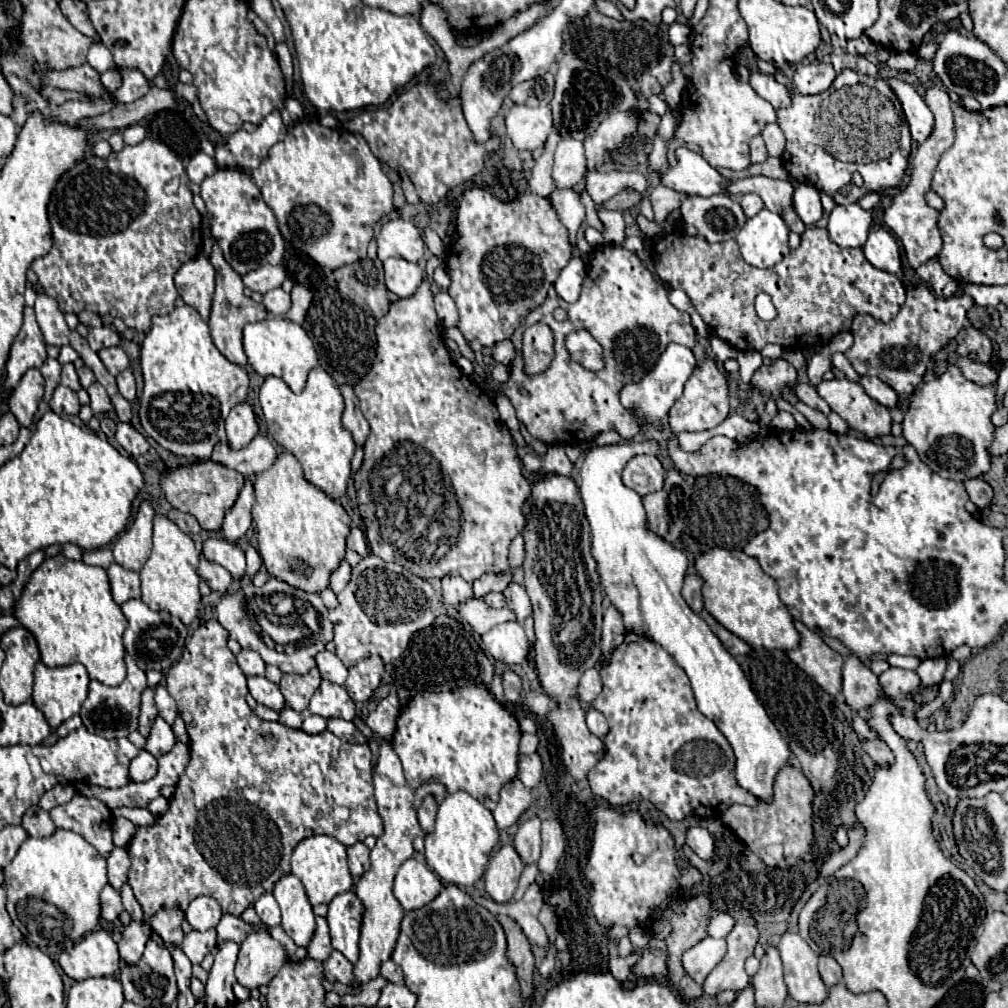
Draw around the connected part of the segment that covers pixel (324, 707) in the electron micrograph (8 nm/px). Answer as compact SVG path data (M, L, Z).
M322 680L320 688L314 692L308 710L326 720L328 718L354 720L354 716L356 716L356 706L354 706L352 698L348 696L346 688L332 684L328 680Z

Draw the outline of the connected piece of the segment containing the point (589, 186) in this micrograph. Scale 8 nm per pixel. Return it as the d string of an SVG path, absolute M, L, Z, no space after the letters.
M610 170L610 172L588 172L586 174L586 192L592 196L596 204L604 204L606 200L616 196L624 188L632 188L642 194L646 190L646 178L636 170L632 172Z

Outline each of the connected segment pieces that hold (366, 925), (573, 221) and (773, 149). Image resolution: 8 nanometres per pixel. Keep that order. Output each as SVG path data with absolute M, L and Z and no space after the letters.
M382 740L380 744L380 758L376 764L374 786L376 786L374 796L378 802L378 812L384 820L384 834L376 840L376 846L370 850L370 870L356 884L356 894L364 902L364 918L360 930L360 960L354 966L354 974L360 984L366 984L370 978L378 976L382 960L388 960L396 946L396 938L400 934L400 922L404 918L404 908L392 894L392 882L400 864L412 858L414 854L412 842L422 832L414 808L414 790L404 778L400 760L392 748L392 740Z
M554 190L552 192L552 208L556 210L560 222L568 230L568 240L572 248L576 248L576 232L584 220L584 206L578 200L574 190Z
M768 124L762 132L762 138L766 142L766 150L768 150L768 156L782 156L784 152L784 132L780 130L778 124Z

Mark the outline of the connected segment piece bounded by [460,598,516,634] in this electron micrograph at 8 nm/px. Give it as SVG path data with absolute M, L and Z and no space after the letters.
M472 598L468 602L464 602L460 606L460 612L464 616L466 622L472 624L472 628L478 632L478 634L486 634L492 626L496 624L502 624L506 620L516 620L514 612L506 606L506 608L490 608L484 600L478 600L478 598Z

